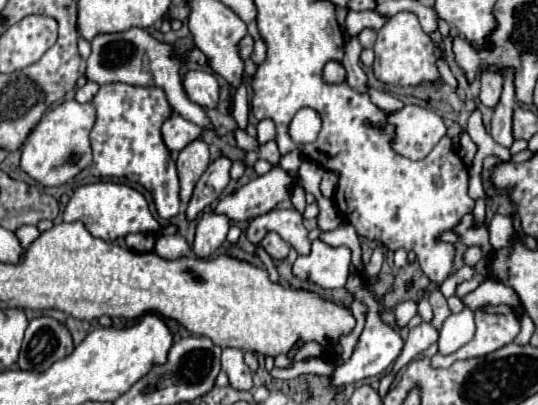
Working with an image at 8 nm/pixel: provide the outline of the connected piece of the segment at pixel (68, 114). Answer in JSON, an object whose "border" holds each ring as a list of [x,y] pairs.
{"border":[[[62,101],[54,109],[46,111],[38,125],[32,129],[32,133],[26,137],[26,143],[22,145],[20,169],[46,187],[58,187],[76,177],[92,161],[92,147],[88,135],[94,127],[94,119],[96,109],[92,107],[92,103]]]}

